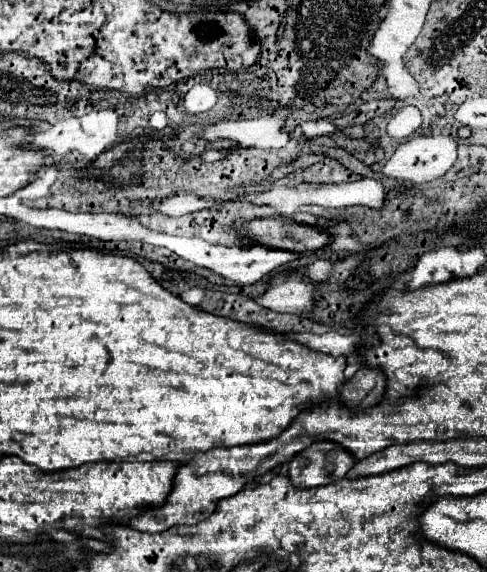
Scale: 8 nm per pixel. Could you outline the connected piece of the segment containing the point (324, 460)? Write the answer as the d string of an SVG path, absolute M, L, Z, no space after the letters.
M318 440L292 458L288 476L300 488L324 486L344 478L354 464L356 458L348 450L330 440Z

